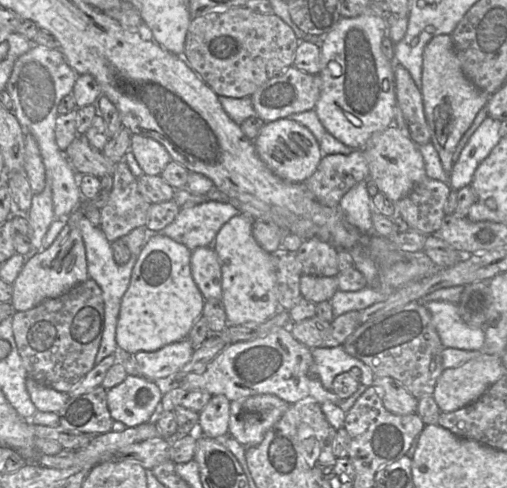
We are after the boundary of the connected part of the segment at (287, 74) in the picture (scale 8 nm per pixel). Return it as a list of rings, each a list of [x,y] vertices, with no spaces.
[[[292,65],[264,83],[250,98],[256,115],[267,123],[288,118],[292,114],[314,110],[320,97],[321,86],[322,80],[319,74],[309,74]]]

